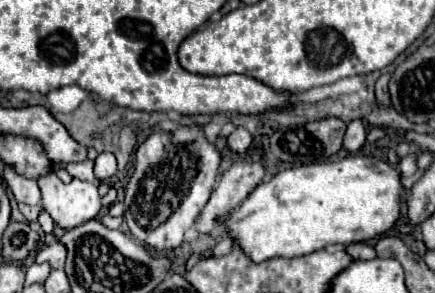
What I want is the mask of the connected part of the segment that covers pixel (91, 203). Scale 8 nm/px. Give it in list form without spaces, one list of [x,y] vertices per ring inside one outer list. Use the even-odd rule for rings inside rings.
[[[48,173],[38,179],[38,187],[42,191],[42,205],[62,229],[78,227],[94,219],[102,209],[98,189],[88,181],[72,179],[64,183],[56,173]]]

